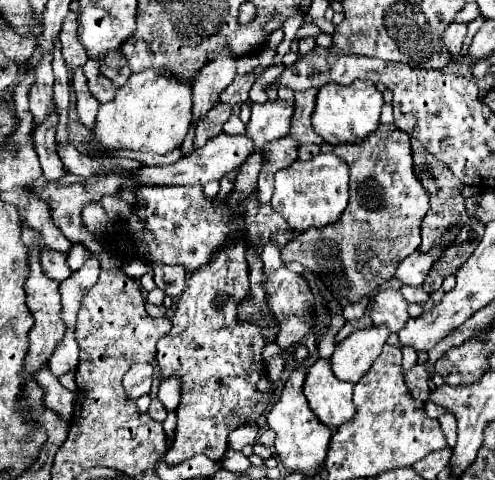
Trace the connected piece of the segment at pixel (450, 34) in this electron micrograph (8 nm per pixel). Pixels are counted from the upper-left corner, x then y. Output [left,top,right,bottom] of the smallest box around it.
[442,23,466,57]

